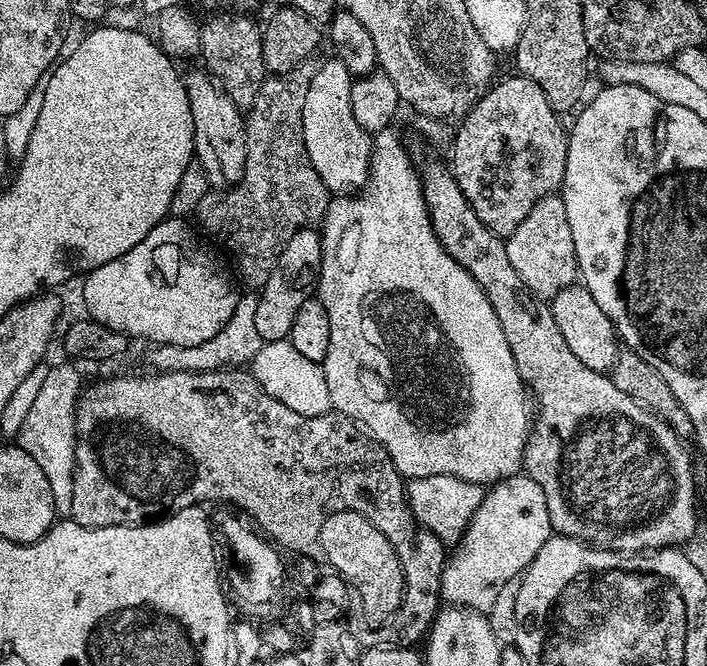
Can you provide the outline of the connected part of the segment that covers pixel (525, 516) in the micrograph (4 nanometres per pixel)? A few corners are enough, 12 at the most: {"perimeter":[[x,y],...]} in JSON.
{"perimeter":[[491,485],[447,557],[441,597],[488,613],[553,534],[546,494]]}

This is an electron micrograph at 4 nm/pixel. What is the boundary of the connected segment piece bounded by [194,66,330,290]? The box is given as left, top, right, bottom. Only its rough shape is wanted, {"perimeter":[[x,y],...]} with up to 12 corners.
{"perimeter":[[311,67],[265,79],[246,166],[194,213],[263,288],[330,193],[306,154]]}

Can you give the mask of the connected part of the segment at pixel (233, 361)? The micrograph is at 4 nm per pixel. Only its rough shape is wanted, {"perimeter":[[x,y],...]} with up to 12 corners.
{"perimeter":[[241,295],[230,322],[198,346],[153,344],[156,372],[215,372],[247,365],[266,343],[256,296]]}

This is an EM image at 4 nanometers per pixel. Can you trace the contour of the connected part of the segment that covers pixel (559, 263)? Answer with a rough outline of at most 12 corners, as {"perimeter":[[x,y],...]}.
{"perimeter":[[563,195],[544,196],[504,245],[541,301],[577,283]]}

